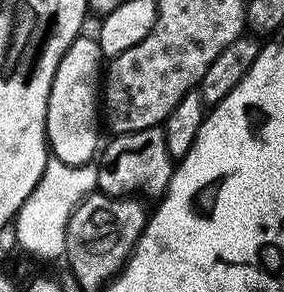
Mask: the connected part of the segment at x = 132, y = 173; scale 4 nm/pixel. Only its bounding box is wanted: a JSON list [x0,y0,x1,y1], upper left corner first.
[97,127,175,201]

